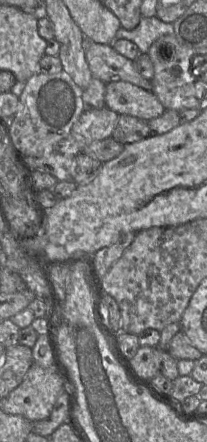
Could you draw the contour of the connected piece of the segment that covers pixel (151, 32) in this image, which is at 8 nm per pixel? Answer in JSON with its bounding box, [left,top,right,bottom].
[115,16,174,53]

